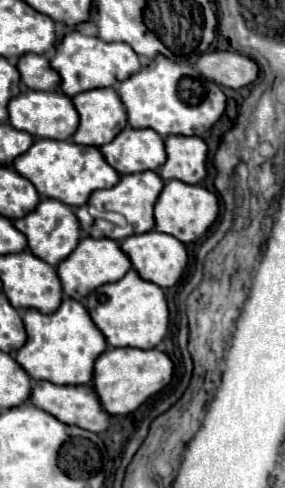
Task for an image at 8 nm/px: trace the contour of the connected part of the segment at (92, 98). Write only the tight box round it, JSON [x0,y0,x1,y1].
[72,87,128,147]

